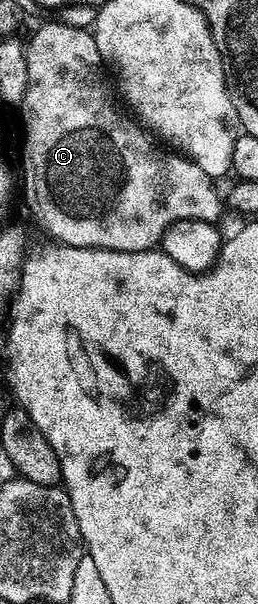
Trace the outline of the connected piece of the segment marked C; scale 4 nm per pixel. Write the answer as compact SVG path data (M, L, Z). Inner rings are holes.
M52 19L46 23L46 25L41 25L37 30L33 33L33 38L30 39L29 43L24 46L24 53L27 65L27 83L26 83L26 91L24 95L22 95L22 99L19 104L19 111L21 111L21 121L25 124L25 205L27 208L33 212L33 217L38 221L39 224L42 225L43 228L46 229L47 232L50 233L54 238L52 239L54 242L70 245L71 247L87 247L88 249L110 249L111 251L127 251L128 253L138 253L139 251L143 251L144 249L154 248L160 242L162 234L165 233L165 229L171 225L174 225L177 221L211 221L214 223L220 222L221 217L221 205L223 209L223 197L217 194L217 189L215 186L214 178L208 177L204 171L192 161L192 159L176 152L170 151L168 148L162 147L122 106L119 104L118 98L115 96L114 90L111 88L109 90L109 85L105 82L105 73L106 70L103 68L103 62L101 60L101 56L99 55L99 51L97 50L97 44L95 43L95 39L93 38L92 32L88 28L80 29L79 27L71 27L67 26L67 24L59 21L58 19Z

